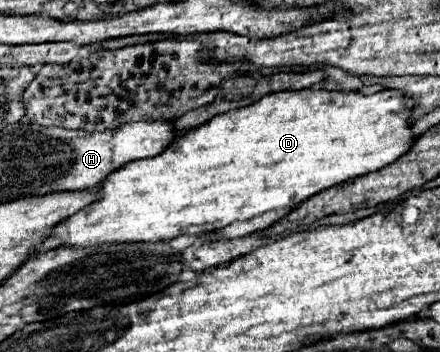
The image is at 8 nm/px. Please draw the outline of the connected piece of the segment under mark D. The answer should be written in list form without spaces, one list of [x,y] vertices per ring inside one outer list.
[[[304,88],[304,90],[282,90],[278,94],[268,94],[266,98],[246,106],[246,108],[238,108],[238,110],[230,110],[226,114],[220,114],[216,118],[212,118],[210,122],[178,136],[172,146],[168,146],[162,154],[152,156],[152,158],[144,158],[144,160],[134,160],[126,166],[122,166],[120,170],[112,172],[106,182],[100,184],[100,194],[102,200],[94,202],[94,206],[86,206],[84,210],[76,212],[74,216],[70,216],[66,222],[58,224],[54,228],[54,236],[60,238],[66,246],[74,246],[74,248],[86,248],[86,246],[100,246],[100,244],[112,244],[112,242],[158,242],[158,240],[172,240],[176,236],[182,234],[204,234],[204,232],[212,232],[212,230],[220,230],[226,228],[232,222],[238,220],[248,220],[254,216],[260,216],[268,210],[276,210],[276,208],[294,208],[300,202],[308,200],[310,196],[318,194],[320,190],[332,188],[336,184],[348,182],[356,176],[364,176],[370,172],[376,172],[392,162],[396,162],[400,156],[404,156],[412,144],[416,140],[416,134],[412,132],[412,106],[408,106],[406,96],[400,90],[380,90],[376,94],[362,94],[362,92],[342,92],[342,90],[324,90],[324,88]]]

